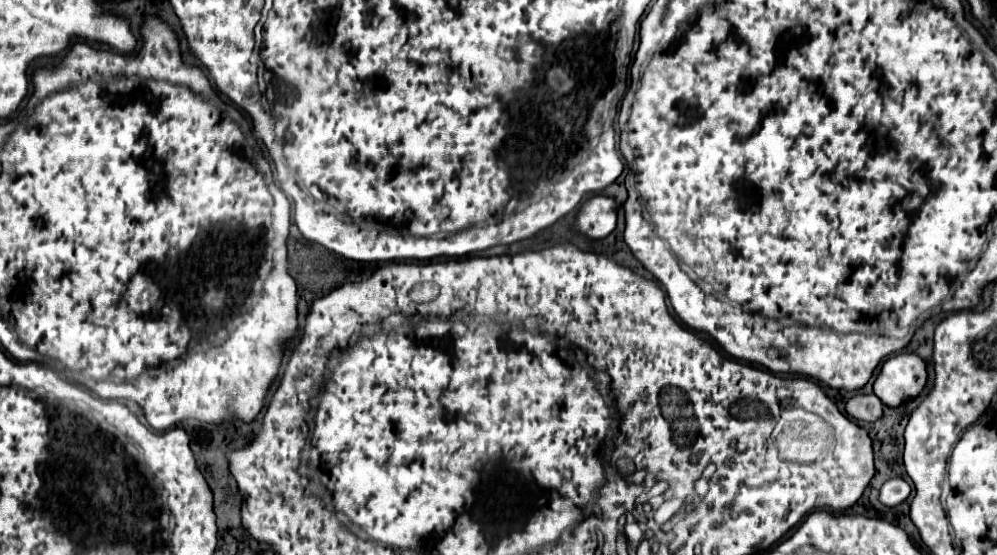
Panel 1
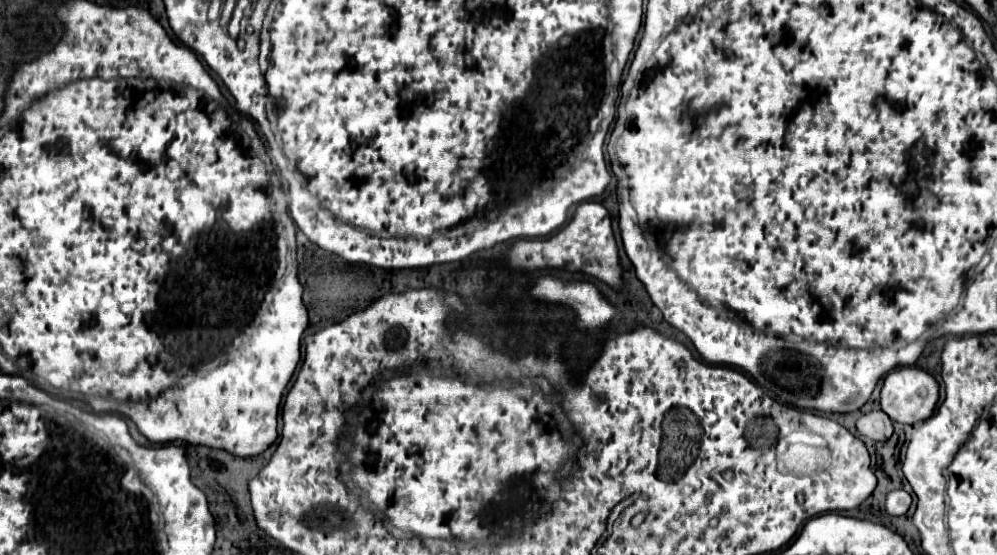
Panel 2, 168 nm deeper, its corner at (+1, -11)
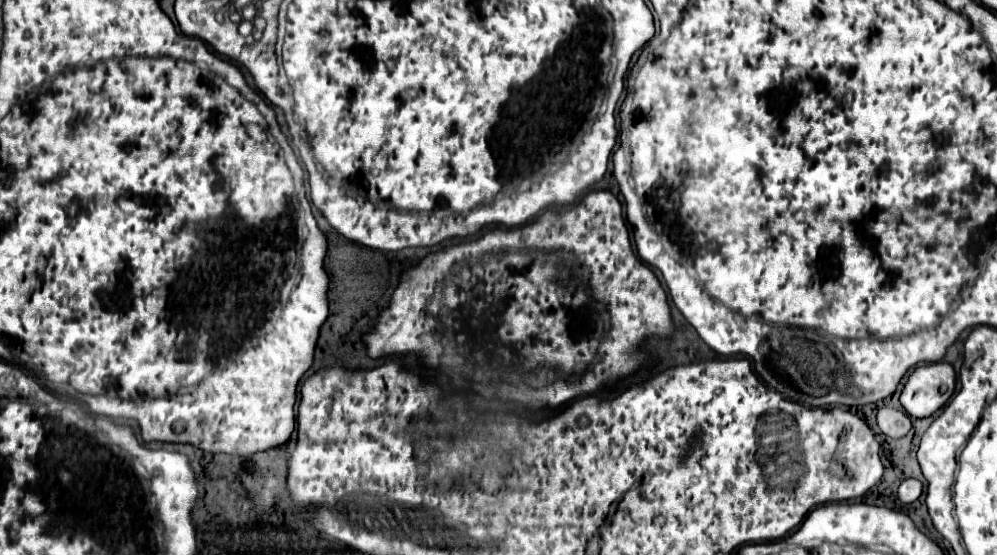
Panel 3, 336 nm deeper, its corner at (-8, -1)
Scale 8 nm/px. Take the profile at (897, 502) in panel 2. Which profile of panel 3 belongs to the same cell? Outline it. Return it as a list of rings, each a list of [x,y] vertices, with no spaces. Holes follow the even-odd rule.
[[[908,478],[900,484],[898,488],[898,498],[904,502],[904,504],[910,504],[914,500],[918,500],[922,494],[922,482],[920,480],[914,480],[914,478]]]

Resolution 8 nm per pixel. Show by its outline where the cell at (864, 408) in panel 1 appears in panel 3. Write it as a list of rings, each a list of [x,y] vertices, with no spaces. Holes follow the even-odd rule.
[[[882,408],[878,412],[878,426],[888,438],[896,438],[896,440],[904,438],[912,430],[910,416],[906,412],[894,410],[894,408]]]

